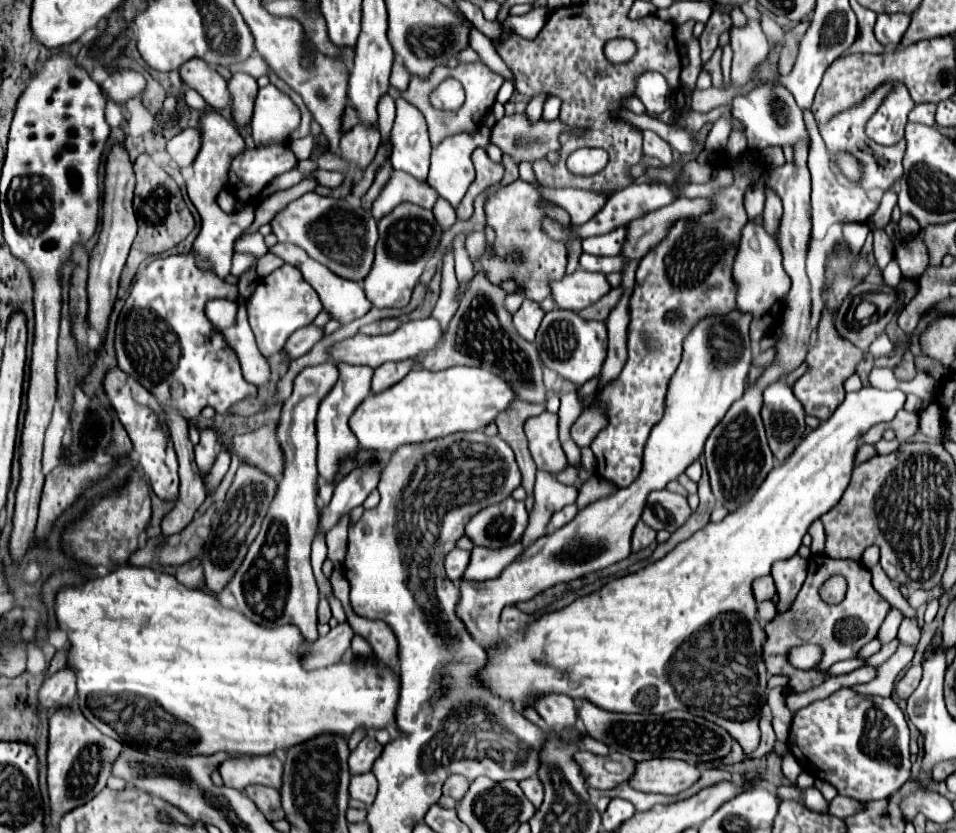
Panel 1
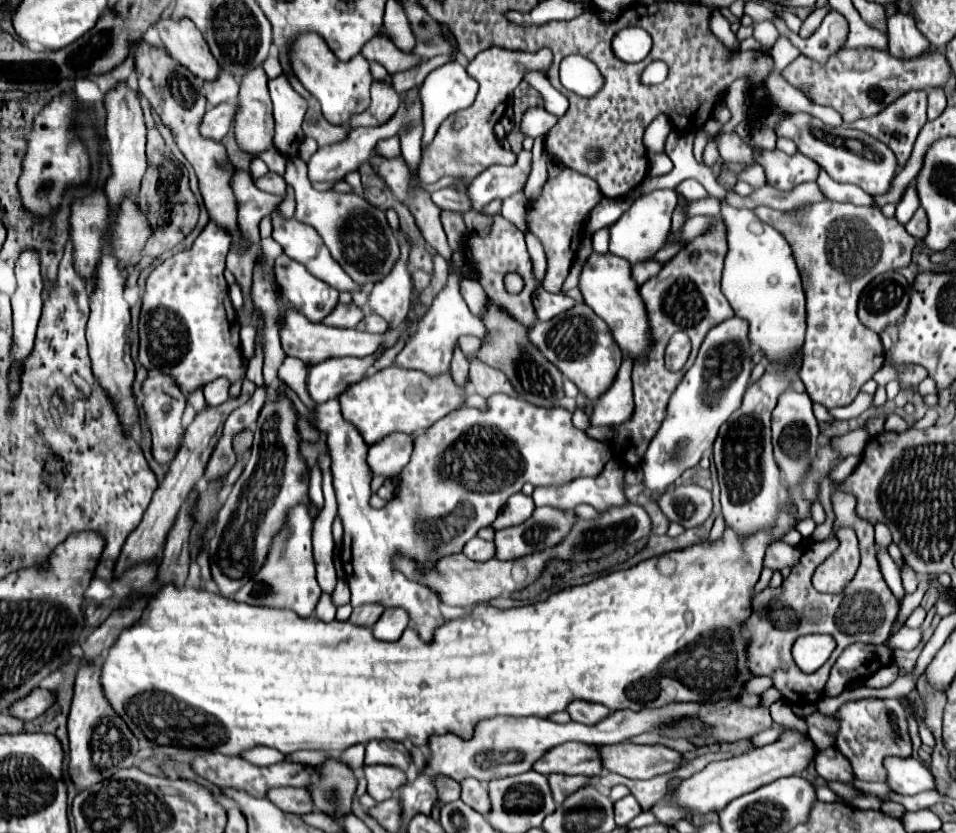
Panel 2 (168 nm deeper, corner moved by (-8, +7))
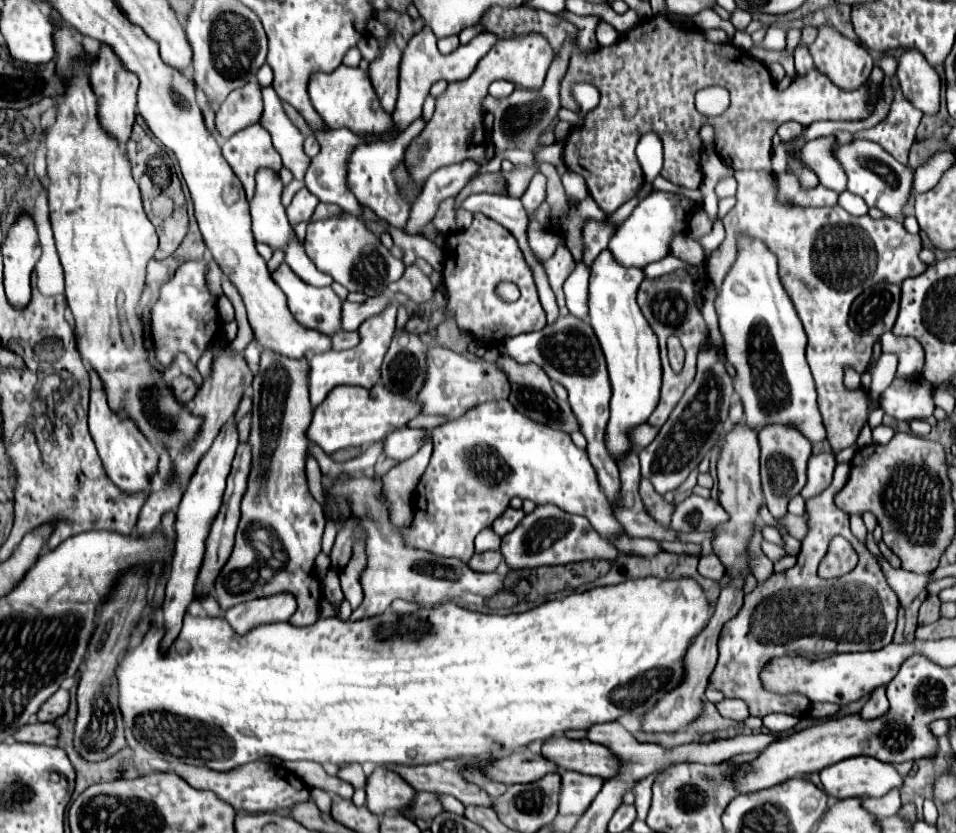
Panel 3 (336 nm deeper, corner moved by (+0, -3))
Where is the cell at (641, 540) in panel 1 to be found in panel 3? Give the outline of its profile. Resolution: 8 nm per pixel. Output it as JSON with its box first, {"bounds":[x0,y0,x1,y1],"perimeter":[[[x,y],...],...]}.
{"bounds":[640,479,674,527],"perimeter":[[[642,479],[642,483],[640,483],[640,495],[642,495],[642,501],[646,505],[646,511],[656,521],[660,521],[662,525],[668,527],[670,525],[670,517],[672,517],[674,503],[664,501],[664,497],[654,491],[654,487],[652,487],[652,483],[648,483],[648,479]]]}

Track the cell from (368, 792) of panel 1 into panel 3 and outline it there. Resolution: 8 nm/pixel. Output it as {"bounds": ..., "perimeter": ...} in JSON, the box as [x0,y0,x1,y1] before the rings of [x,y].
{"bounds":[366,767,416,815],"perimeter":[[[376,767],[366,783],[366,807],[384,815],[386,811],[404,811],[416,799],[416,789],[412,789],[396,771],[386,767]]]}

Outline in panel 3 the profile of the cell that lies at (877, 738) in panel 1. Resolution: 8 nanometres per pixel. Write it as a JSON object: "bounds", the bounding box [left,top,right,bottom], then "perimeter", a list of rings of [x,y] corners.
{"bounds":[860,685,888,719],"perimeter":[[[882,685],[870,693],[870,699],[866,701],[860,713],[864,719],[874,719],[874,717],[884,715],[886,711],[888,711],[888,699],[886,699],[886,687]]]}

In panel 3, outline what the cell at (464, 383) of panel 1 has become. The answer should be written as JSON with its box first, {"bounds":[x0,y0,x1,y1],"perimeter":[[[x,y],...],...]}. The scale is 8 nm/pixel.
{"bounds":[308,383,420,455],"perimeter":[[[378,383],[374,391],[348,385],[334,387],[328,397],[314,409],[314,419],[308,427],[308,441],[322,447],[326,455],[346,447],[366,447],[368,443],[382,441],[390,431],[404,427],[418,413],[420,405],[416,399],[392,393],[382,383]]]}

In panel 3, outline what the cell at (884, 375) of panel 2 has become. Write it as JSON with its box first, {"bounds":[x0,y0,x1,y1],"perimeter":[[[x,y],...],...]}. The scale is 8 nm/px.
{"bounds":[882,331,924,377],"perimeter":[[[892,331],[882,335],[882,351],[896,353],[898,357],[898,377],[912,375],[924,367],[924,349],[914,337],[894,335]]]}

